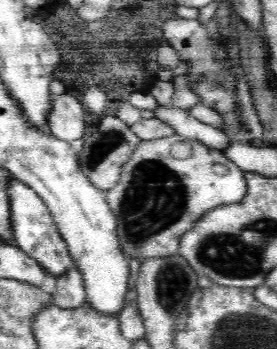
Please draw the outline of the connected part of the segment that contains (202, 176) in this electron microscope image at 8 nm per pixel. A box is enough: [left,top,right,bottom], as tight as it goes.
[107,135,248,263]

